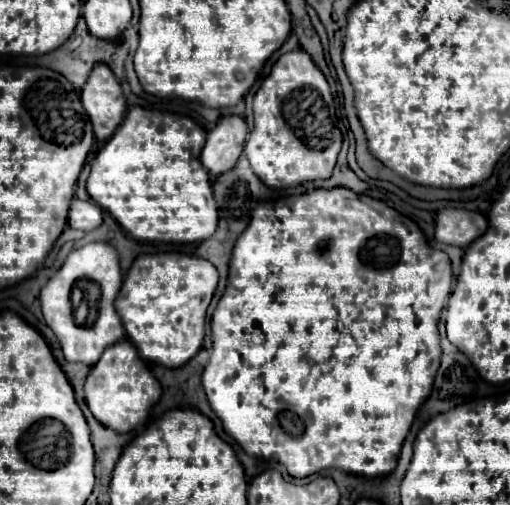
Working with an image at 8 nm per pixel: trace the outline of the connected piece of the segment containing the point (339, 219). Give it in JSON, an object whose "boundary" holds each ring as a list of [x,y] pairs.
{"boundary":[[[347,187],[313,189],[301,195],[259,202],[251,212],[249,227],[239,235],[229,264],[228,283],[211,319],[213,351],[201,382],[211,409],[223,421],[223,429],[253,457],[277,457],[287,467],[291,477],[309,477],[321,469],[337,467],[347,473],[365,477],[387,475],[397,465],[401,443],[409,433],[417,407],[432,392],[433,379],[439,369],[441,347],[437,321],[449,297],[453,283],[451,263],[447,253],[431,249],[423,231],[415,221],[397,213],[377,199],[357,195]]]}

